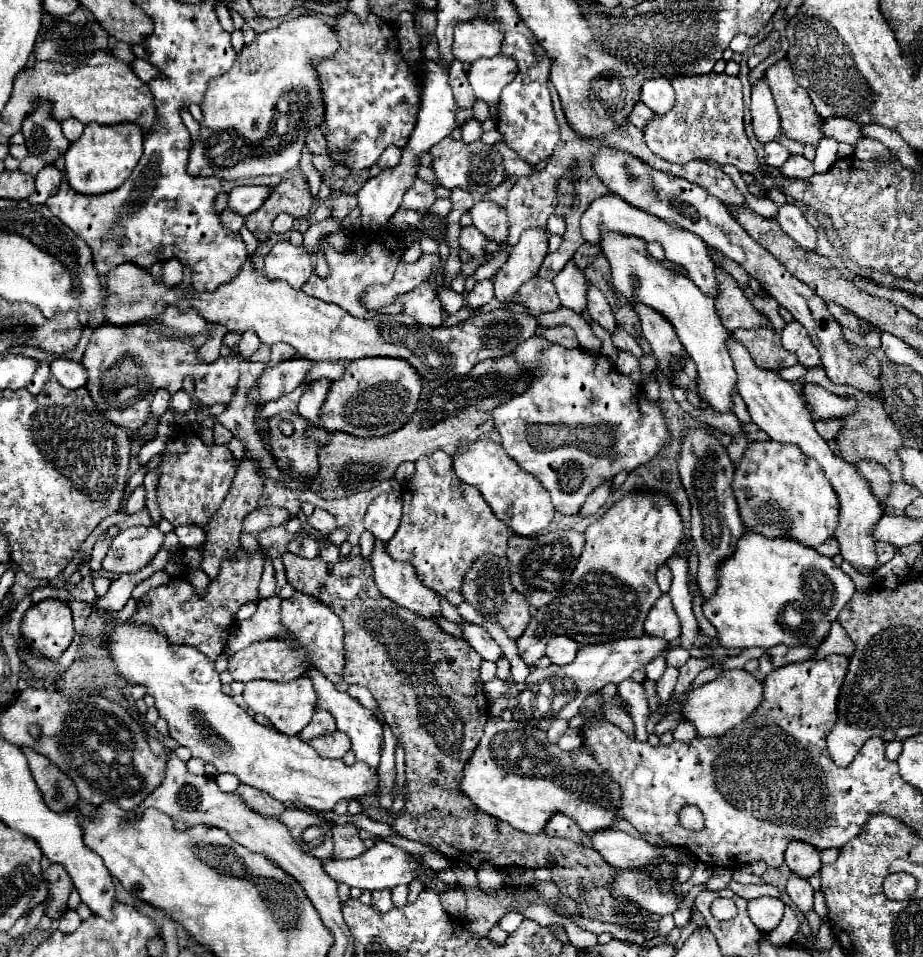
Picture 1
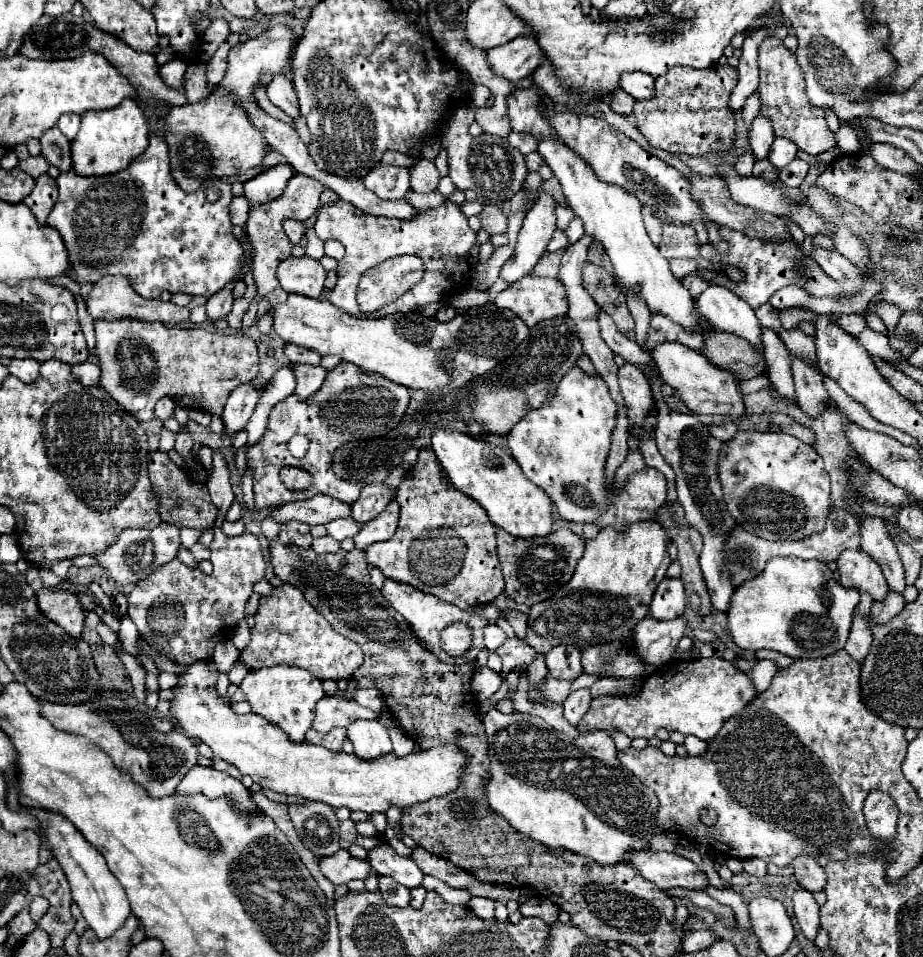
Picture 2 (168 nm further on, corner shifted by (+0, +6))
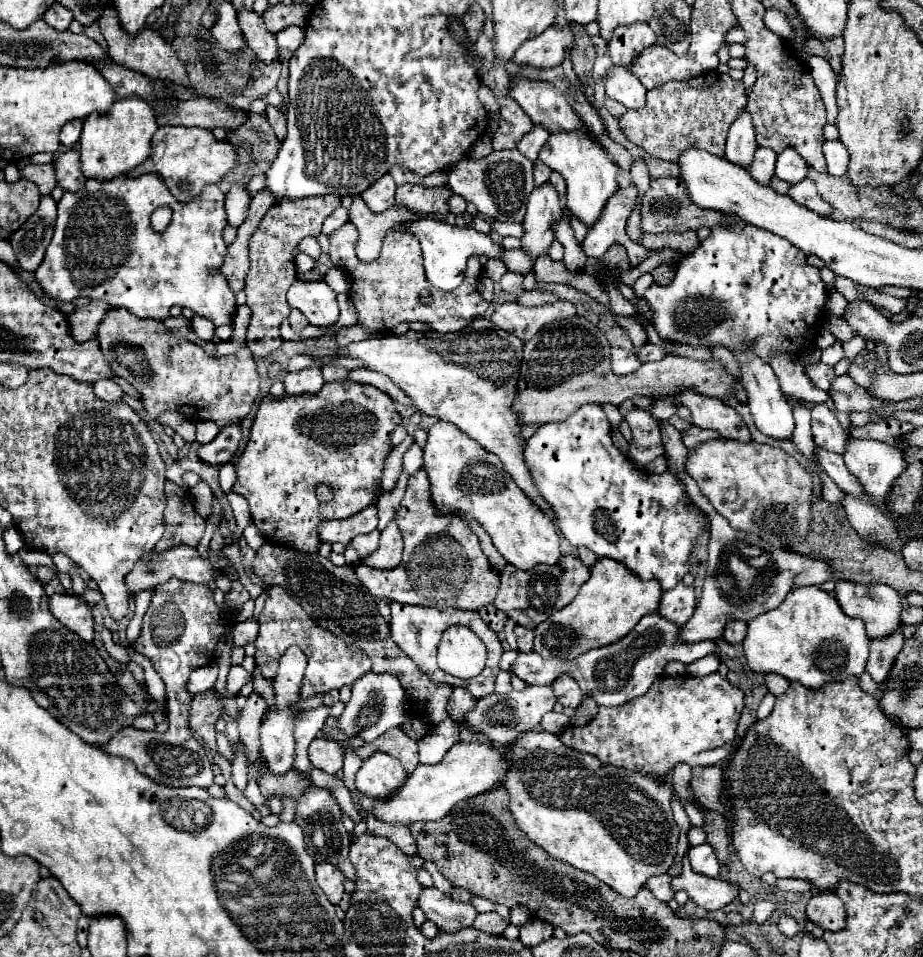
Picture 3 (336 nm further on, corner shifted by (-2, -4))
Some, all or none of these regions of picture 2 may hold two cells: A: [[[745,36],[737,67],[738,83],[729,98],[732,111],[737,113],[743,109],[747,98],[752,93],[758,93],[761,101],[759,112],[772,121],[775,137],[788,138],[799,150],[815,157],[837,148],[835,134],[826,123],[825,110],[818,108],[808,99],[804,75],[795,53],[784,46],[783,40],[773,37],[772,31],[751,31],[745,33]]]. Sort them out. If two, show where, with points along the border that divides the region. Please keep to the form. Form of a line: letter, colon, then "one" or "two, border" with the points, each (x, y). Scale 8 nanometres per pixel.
A: two, border (771, 36), (768, 36), (758, 49), (757, 92)

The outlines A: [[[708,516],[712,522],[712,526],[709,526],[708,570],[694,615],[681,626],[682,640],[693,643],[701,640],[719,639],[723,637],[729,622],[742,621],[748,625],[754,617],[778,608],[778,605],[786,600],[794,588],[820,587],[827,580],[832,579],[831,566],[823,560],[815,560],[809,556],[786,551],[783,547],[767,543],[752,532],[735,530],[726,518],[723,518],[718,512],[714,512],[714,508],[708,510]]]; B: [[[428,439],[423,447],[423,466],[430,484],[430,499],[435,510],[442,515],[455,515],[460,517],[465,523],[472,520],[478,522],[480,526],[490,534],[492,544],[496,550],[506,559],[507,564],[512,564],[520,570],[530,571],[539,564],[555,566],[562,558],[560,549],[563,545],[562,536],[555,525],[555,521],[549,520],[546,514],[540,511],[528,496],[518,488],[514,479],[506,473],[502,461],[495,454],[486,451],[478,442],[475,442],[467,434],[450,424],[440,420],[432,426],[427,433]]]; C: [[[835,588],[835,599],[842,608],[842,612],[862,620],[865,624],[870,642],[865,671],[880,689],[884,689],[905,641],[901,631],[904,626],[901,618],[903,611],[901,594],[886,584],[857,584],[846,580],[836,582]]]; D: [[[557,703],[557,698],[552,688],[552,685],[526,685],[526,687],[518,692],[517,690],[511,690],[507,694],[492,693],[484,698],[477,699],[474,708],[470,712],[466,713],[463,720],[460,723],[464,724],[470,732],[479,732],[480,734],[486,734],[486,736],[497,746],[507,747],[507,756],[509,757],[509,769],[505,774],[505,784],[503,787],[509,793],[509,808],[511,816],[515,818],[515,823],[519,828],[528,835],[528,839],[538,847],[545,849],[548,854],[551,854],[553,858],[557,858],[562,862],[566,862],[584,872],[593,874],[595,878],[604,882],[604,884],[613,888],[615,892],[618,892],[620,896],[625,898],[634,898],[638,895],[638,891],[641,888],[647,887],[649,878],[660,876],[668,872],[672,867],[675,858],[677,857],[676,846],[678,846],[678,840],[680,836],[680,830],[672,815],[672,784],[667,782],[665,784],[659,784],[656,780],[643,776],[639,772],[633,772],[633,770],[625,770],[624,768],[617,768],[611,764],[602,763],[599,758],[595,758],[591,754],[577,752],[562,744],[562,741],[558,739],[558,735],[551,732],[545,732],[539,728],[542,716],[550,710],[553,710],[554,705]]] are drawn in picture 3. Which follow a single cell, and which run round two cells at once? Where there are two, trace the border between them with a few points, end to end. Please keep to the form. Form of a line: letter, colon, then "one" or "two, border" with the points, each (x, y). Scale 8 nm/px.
A: one
B: one
C: two, border (900, 629), (893, 631), (885, 637), (869, 640)
D: two, border (538, 728), (522, 731), (507, 747)

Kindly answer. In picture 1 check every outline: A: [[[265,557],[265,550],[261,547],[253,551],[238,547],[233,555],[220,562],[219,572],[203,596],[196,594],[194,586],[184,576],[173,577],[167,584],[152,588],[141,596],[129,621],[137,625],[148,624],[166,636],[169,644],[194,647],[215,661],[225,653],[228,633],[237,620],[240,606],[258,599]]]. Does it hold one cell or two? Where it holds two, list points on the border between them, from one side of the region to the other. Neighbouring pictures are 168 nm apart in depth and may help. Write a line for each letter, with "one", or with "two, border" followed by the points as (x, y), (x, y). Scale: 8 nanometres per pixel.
A: one

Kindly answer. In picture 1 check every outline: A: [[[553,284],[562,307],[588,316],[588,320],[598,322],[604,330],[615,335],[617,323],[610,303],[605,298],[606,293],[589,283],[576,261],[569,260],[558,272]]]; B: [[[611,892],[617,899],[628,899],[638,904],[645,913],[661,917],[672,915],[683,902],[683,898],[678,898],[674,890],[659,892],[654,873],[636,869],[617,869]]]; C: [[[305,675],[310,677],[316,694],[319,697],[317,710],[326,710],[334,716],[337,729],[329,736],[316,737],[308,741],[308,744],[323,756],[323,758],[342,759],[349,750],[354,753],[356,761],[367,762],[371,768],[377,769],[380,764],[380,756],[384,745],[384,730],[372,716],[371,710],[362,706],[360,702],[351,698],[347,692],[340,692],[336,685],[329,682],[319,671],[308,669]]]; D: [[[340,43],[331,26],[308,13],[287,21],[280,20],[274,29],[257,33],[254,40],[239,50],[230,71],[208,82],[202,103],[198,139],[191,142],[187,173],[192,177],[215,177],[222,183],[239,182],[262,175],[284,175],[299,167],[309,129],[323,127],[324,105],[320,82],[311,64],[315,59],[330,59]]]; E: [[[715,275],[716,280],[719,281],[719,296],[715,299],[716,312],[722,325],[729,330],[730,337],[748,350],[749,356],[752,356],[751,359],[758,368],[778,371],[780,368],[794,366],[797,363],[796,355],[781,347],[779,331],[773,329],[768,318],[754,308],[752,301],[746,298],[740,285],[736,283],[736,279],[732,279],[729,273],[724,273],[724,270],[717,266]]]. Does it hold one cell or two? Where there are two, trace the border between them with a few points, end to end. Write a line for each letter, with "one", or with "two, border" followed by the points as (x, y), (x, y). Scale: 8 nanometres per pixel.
A: two, border (589, 283), (586, 293), (586, 314)
B: one
C: two, border (337, 729), (347, 736), (351, 749)
D: one
E: two, border (772, 329), (764, 326), (754, 329), (740, 327), (730, 334)

